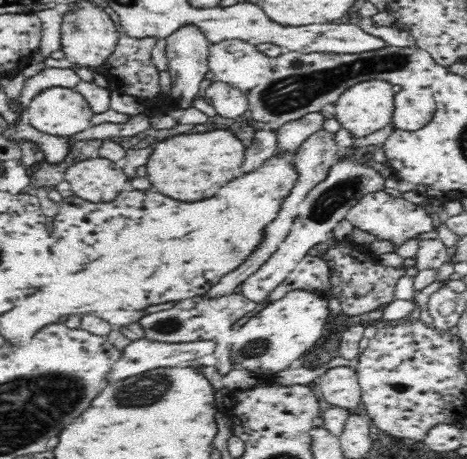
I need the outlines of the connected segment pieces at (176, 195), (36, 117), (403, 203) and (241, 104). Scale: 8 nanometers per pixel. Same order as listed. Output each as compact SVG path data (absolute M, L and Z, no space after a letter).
M212 130L204 134L180 134L160 142L146 162L146 172L154 188L174 200L196 202L218 194L232 178L242 176L244 144L228 130Z
M46 88L40 94L37 94L30 100L28 108L25 112L28 113L29 124L39 130L45 132L46 135L58 137L72 137L86 128L90 128L90 119L93 115L91 106L86 102L82 94L76 92L73 88Z
M385 191L370 192L357 202L357 204L346 214L348 219L354 227L374 234L376 240L389 240L393 248L404 244L406 240L412 240L424 232L434 231L432 225L432 218L426 212L423 206L413 204L403 197L394 198Z
M213 80L202 96L224 118L238 118L249 109L247 93L224 82Z

